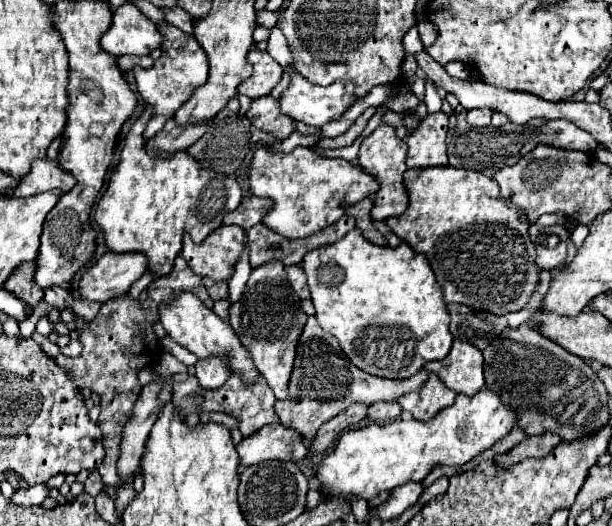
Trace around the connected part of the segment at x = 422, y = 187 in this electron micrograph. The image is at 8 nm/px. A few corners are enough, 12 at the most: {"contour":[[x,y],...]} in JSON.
{"contour":[[454,166],[404,172],[390,230],[428,258],[444,302],[528,306],[526,214]]}

